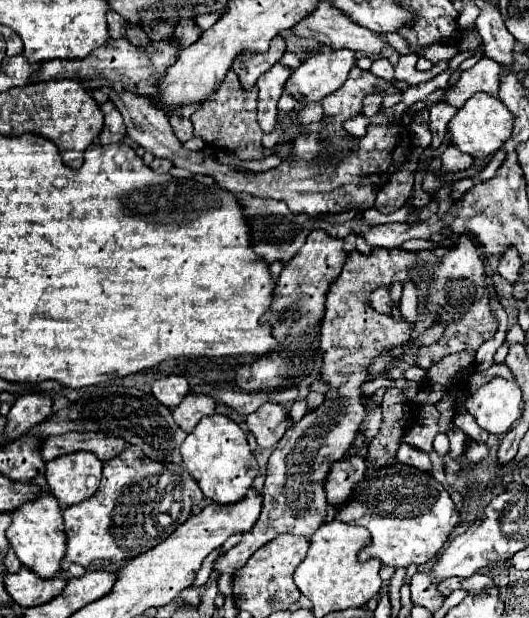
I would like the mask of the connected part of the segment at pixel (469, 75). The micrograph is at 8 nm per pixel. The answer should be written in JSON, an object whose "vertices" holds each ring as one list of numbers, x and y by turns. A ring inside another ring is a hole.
{"vertices":[[483,56,473,68,461,72,459,80,449,86,441,102,461,108,477,92,487,92,489,96,495,96,499,90,501,74,503,74,503,68,499,68,497,62]]}

